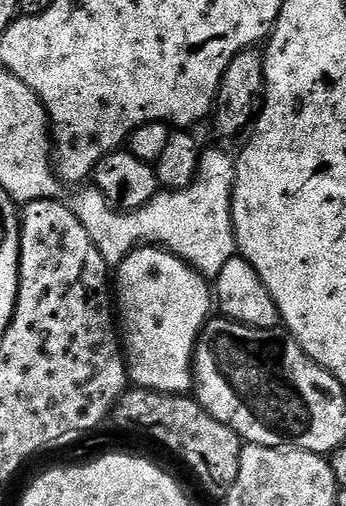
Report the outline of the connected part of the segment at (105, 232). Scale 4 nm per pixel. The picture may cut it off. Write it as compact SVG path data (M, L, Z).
M211 148L199 157L199 173L185 190L160 190L143 208L122 212L94 186L83 186L69 200L73 214L85 226L89 238L101 250L109 266L117 266L135 248L162 246L191 265L204 278L221 274L225 262L237 254L231 217L231 192L235 188L235 160L219 148Z

